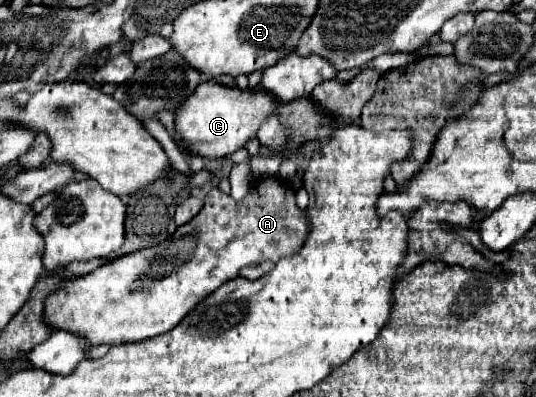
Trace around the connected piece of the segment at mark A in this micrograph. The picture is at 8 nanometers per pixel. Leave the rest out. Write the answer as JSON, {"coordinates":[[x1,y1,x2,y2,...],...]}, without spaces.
{"coordinates":[[277,178,261,180,241,202,235,202,231,196,213,188,207,198,203,210,187,222,185,226,177,228,171,238,165,242,143,248,125,256,119,256,97,270,79,276,77,280,65,282,55,292,45,298,43,306,43,320,53,330,69,330,71,334,81,334,81,338,89,338,93,346,99,344,127,344,127,342,141,342,153,338,157,334,173,330,201,298,209,296,221,284,239,276,239,270,249,264,257,264,261,260,277,262,283,256,297,254,303,246,303,240,309,232,307,212,297,208,295,204,295,190]]}

